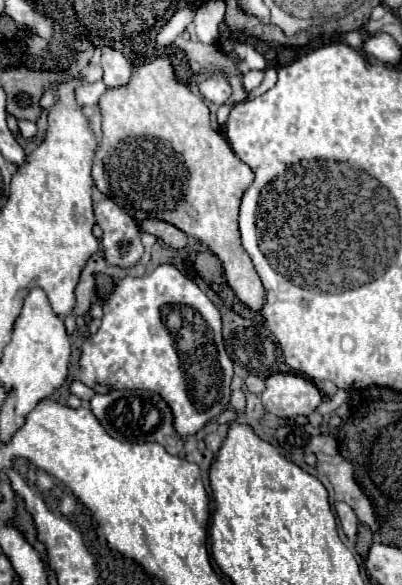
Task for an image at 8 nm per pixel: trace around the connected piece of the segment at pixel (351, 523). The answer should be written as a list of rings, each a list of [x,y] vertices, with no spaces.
[[[340,502],[340,504],[336,504],[336,514],[340,518],[340,524],[342,524],[344,534],[348,536],[350,542],[354,542],[356,540],[356,528],[358,528],[358,518],[356,518],[354,510],[348,504]]]

